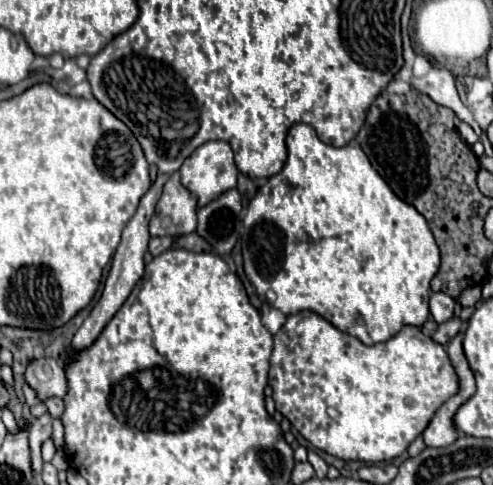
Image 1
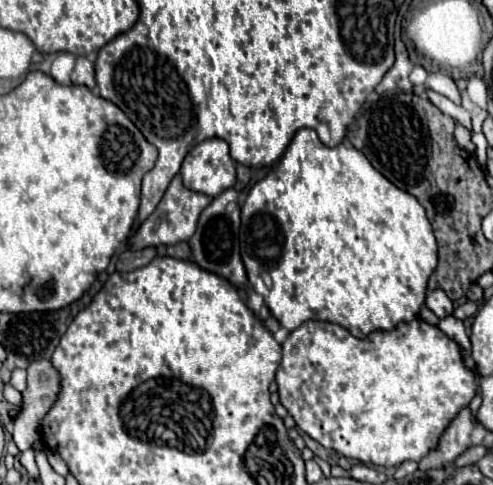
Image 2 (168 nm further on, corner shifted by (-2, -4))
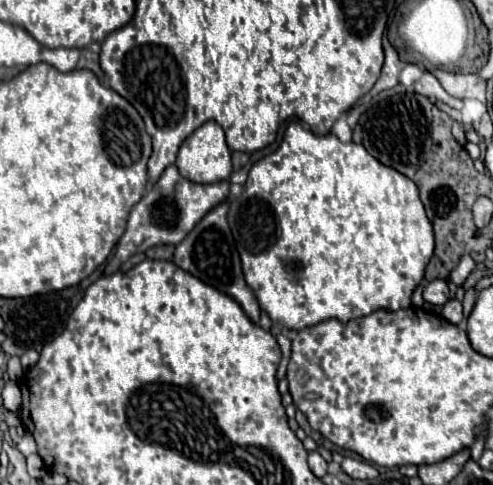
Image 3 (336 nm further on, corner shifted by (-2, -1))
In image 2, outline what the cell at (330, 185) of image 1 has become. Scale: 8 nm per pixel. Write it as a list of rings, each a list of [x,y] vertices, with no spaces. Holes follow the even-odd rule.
[[[302,128],[302,130],[296,132],[296,136],[288,144],[284,156],[280,158],[278,166],[248,192],[248,198],[246,198],[244,208],[242,208],[240,254],[242,254],[242,262],[246,266],[246,272],[248,272],[248,282],[264,298],[266,306],[270,308],[272,316],[280,322],[280,326],[284,326],[288,330],[294,330],[296,326],[300,326],[306,320],[324,320],[324,322],[340,324],[352,336],[362,338],[362,340],[368,338],[370,332],[378,332],[378,330],[388,332],[388,330],[398,328],[398,324],[402,324],[402,322],[414,320],[418,316],[420,308],[424,306],[426,284],[428,284],[428,278],[436,270],[436,264],[438,264],[436,238],[434,238],[432,226],[426,218],[426,210],[420,206],[420,202],[414,196],[410,196],[408,192],[402,192],[396,186],[392,186],[392,182],[388,182],[368,162],[368,158],[364,158],[364,154],[360,154],[360,150],[348,148],[344,144],[338,144],[336,148],[328,148],[320,142],[318,134],[310,128]],[[262,272],[268,272],[270,278],[272,278],[272,288],[270,290],[266,288],[266,284],[262,280]]]

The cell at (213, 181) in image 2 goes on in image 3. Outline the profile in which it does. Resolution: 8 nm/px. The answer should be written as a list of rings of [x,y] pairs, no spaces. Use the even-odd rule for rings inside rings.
[[[206,121],[202,127],[198,127],[182,145],[176,157],[176,167],[180,175],[194,183],[216,183],[222,179],[228,179],[232,173],[232,161],[230,161],[230,149],[224,139],[224,129],[216,121]]]

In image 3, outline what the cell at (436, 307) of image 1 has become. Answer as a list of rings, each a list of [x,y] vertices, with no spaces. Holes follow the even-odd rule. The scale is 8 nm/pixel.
[[[434,279],[424,289],[424,301],[432,305],[444,305],[448,301],[448,285],[442,279]]]

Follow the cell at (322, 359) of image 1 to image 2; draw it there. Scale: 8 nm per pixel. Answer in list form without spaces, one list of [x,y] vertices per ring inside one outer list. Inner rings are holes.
[[[420,318],[404,322],[392,332],[374,332],[368,340],[360,340],[336,324],[308,320],[292,330],[282,344],[276,384],[280,404],[302,432],[342,456],[384,468],[424,458],[454,414],[476,394],[474,372],[462,364],[458,344]]]

